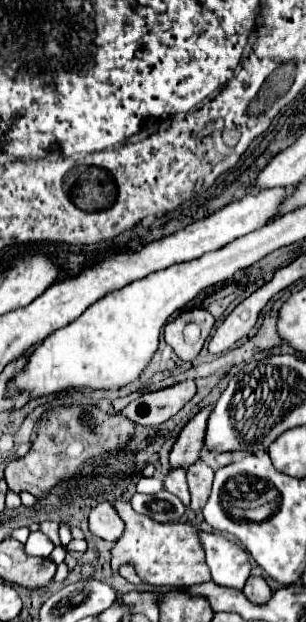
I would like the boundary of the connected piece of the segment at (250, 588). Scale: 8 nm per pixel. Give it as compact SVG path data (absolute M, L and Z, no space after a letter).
M251 576L245 584L245 590L243 594L255 602L255 604L265 604L269 600L269 594L271 594L271 588L267 586L267 582L261 578L261 576Z

